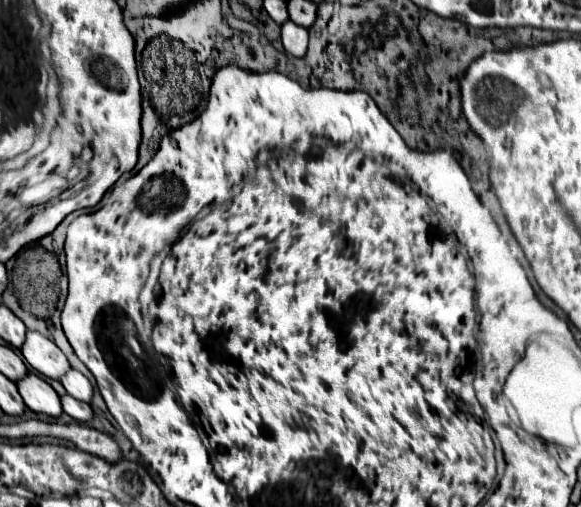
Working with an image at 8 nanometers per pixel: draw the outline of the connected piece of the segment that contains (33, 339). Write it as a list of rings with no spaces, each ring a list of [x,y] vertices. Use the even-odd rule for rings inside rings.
[[[27,331],[27,339],[25,339],[25,345],[21,347],[21,353],[33,369],[37,369],[39,373],[51,379],[59,379],[71,369],[61,349],[45,335],[35,331]]]

